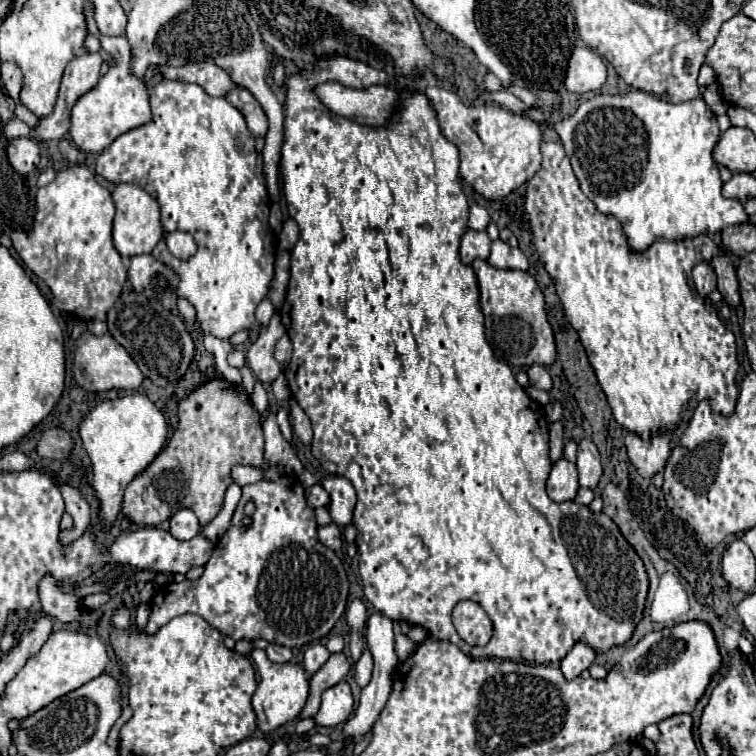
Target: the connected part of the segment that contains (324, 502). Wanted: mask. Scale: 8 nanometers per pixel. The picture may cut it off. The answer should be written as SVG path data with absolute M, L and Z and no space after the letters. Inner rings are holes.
M316 484L316 486L306 490L306 500L308 500L310 508L320 508L320 506L328 508L330 506L330 496L328 496L328 492L320 484Z

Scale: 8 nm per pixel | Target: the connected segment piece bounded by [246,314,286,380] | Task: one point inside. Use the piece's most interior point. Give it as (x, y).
(261, 359)

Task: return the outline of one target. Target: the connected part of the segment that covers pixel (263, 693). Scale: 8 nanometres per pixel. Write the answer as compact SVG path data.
M252 650L252 660L256 664L256 670L260 672L260 684L252 696L252 706L258 716L258 728L264 732L272 732L286 724L288 720L296 718L300 710L306 706L310 680L306 676L306 670L302 664L286 662L286 664L274 664L268 660L264 650Z

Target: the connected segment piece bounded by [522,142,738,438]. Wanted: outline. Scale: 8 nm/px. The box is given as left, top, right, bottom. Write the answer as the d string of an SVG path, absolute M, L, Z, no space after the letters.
M542 142L542 168L540 172L534 174L534 178L530 178L526 182L526 198L524 198L524 204L522 204L522 212L532 228L532 244L536 246L536 252L540 256L540 264L546 268L546 272L550 274L550 278L554 280L554 288L556 288L556 294L564 306L564 314L568 318L568 322L574 326L574 330L578 332L580 336L580 342L590 358L590 364L594 366L594 372L596 372L596 378L608 398L608 404L614 412L614 418L620 426L628 428L630 432L636 432L640 434L642 438L648 438L652 432L658 432L662 428L670 428L674 430L676 424L680 420L686 420L688 414L692 416L696 404L704 398L710 398L710 404L716 412L728 416L732 414L734 406L736 406L736 398L738 398L738 388L736 388L736 370L738 370L738 360L736 360L736 338L734 334L724 326L724 322L718 318L716 310L708 304L704 304L704 300L694 292L694 288L688 286L688 278L690 278L690 272L696 264L700 262L706 262L708 258L712 256L720 255L720 248L706 236L706 234L700 234L700 236L694 236L694 238L684 238L684 240L666 240L666 238L656 238L656 242L652 246L648 246L644 252L634 252L630 246L628 246L628 240L626 240L626 234L622 230L622 224L610 216L610 214L602 214L598 212L598 208L594 206L594 202L590 202L580 186L578 186L578 178L574 178L572 174L572 166L570 166L570 158L564 150L564 146L560 142Z

